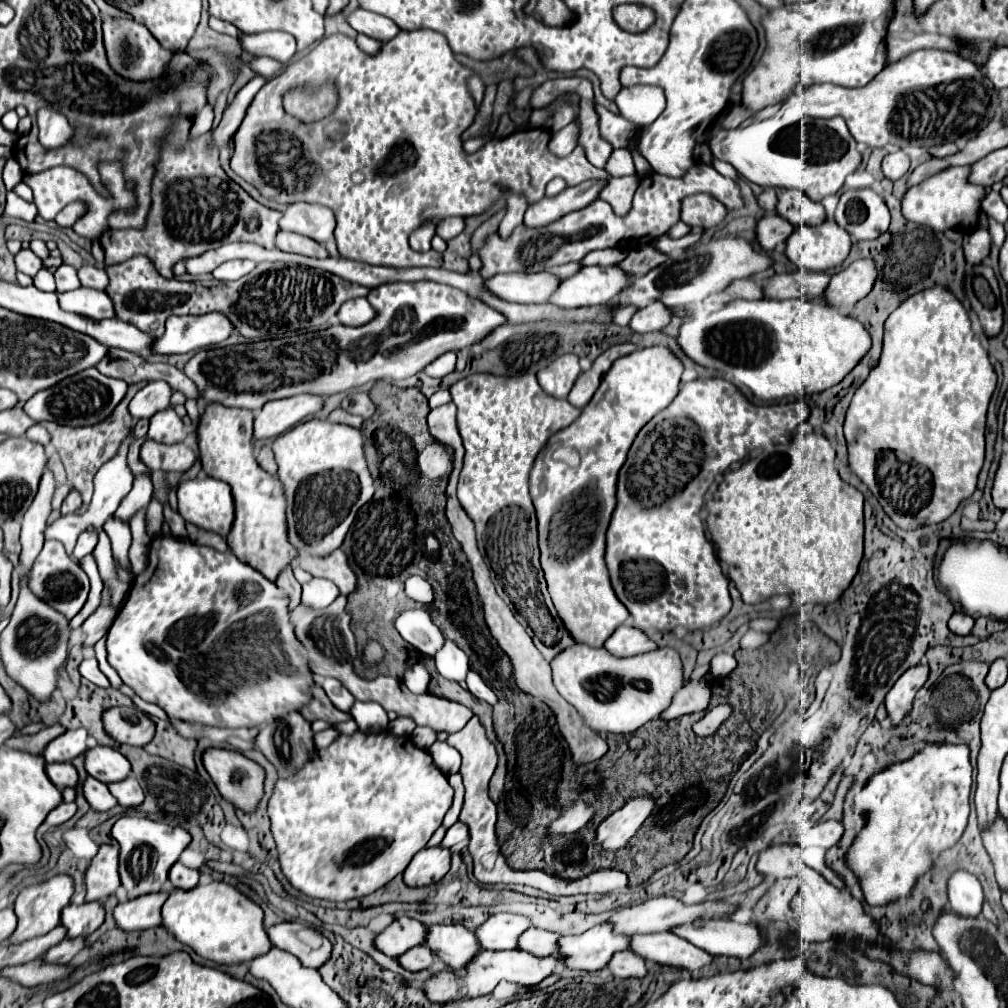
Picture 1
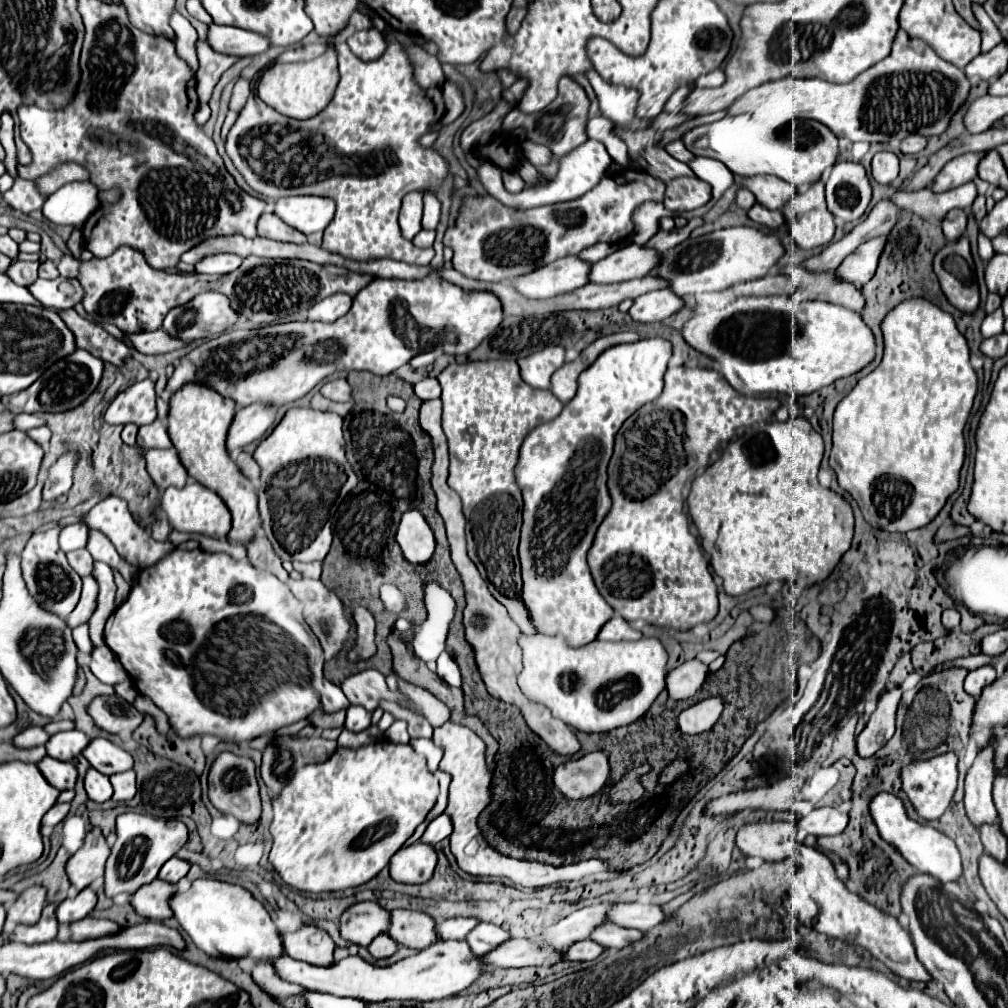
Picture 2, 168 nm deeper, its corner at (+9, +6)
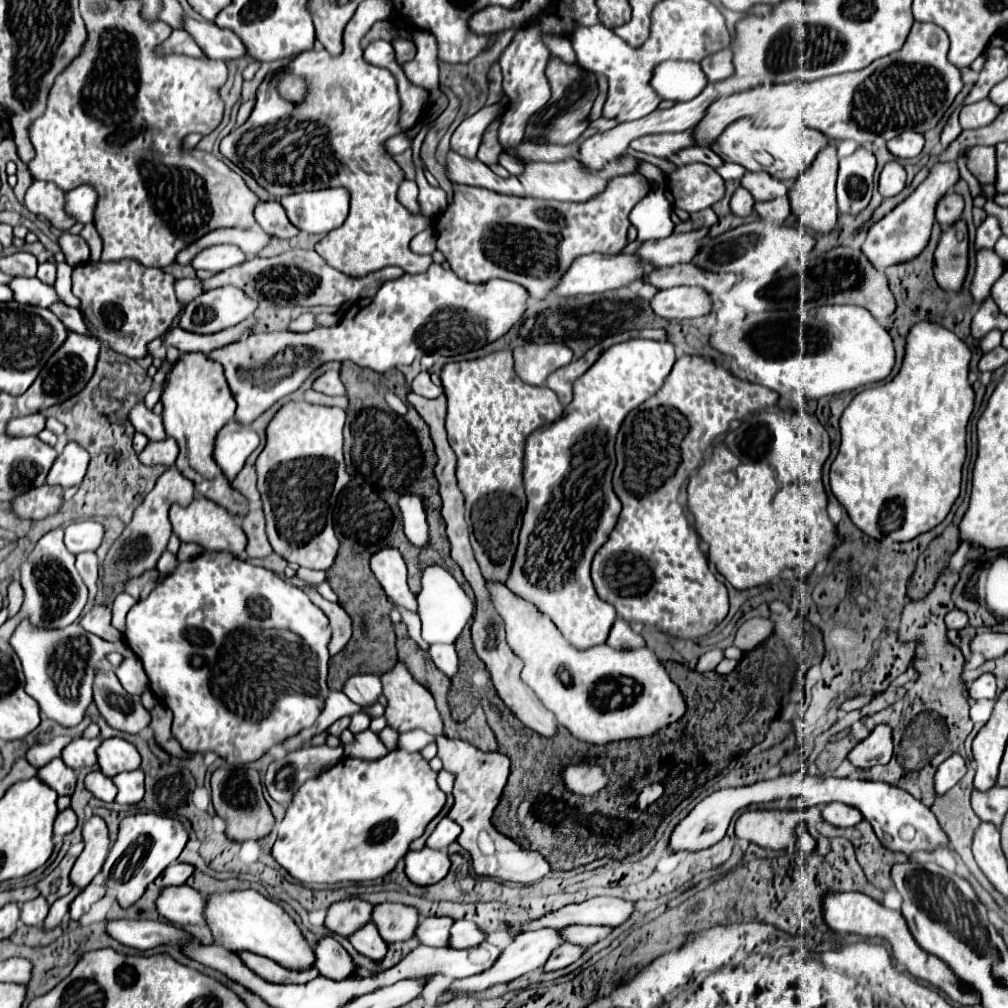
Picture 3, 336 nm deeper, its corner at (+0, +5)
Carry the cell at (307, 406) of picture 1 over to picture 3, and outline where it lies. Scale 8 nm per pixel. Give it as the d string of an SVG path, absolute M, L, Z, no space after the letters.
M237 419L227 423L215 441L215 461L231 481L243 467L245 459L259 447L259 435L251 425L241 425Z

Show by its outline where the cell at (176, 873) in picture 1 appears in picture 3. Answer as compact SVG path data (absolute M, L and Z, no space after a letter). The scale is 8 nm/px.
M171 863L171 867L167 867L167 871L163 871L163 875L159 875L159 879L155 879L155 883L159 887L169 887L169 885L183 885L193 873L193 865L189 863Z

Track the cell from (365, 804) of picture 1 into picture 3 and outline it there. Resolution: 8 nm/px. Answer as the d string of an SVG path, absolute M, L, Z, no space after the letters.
M395 749L373 761L343 757L329 771L305 781L293 795L285 819L281 821L279 837L273 845L273 857L303 885L375 881L387 875L397 861L405 857L411 841L423 835L427 823L437 817L443 805L445 793L437 785L437 773L429 767L421 753Z

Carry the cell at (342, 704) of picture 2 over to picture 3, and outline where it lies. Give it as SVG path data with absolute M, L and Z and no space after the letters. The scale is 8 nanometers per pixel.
M331 691L329 697L327 697L327 701L325 701L325 709L321 711L323 715L319 717L317 725L315 725L313 729L309 729L309 731L311 731L313 735L315 735L315 733L321 733L321 731L325 731L325 727L333 725L337 719L341 719L341 717L345 717L345 715L353 715L353 713L357 713L359 709L361 709L361 707L355 705L343 691Z

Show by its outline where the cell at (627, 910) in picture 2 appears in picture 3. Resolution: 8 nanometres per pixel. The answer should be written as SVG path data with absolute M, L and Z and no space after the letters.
M593 897L579 905L567 905L555 913L541 917L535 923L529 923L521 931L535 931L543 927L569 927L569 925L623 925L635 911L633 901L617 899L617 897Z

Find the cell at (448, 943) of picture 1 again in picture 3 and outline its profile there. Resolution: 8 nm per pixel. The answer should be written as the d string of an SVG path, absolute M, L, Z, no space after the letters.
M381 903L375 905L373 923L387 943L407 941L415 937L415 927L419 927L419 911L409 905Z

